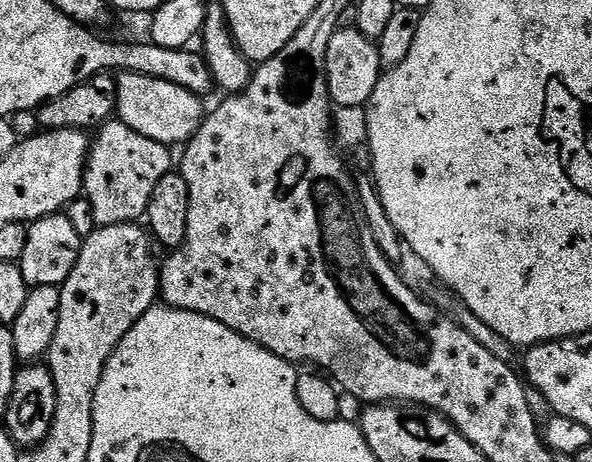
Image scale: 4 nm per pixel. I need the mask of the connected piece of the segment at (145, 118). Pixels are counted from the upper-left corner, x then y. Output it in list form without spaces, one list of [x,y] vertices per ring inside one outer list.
[[[119,72],[115,81],[117,86],[117,116],[126,126],[132,127],[137,134],[143,134],[154,142],[168,146],[186,145],[203,124],[205,115],[204,101],[173,82],[153,78],[136,72]]]

